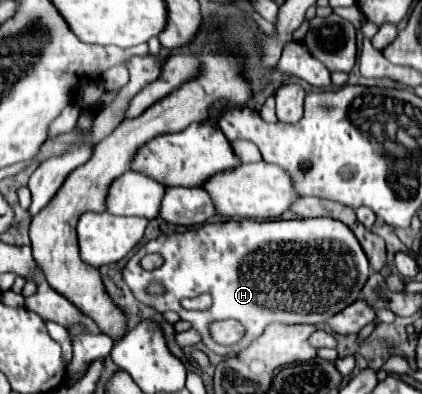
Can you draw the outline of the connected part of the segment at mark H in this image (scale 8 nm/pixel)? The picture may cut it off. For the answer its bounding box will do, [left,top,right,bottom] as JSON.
[123,217,369,357]

